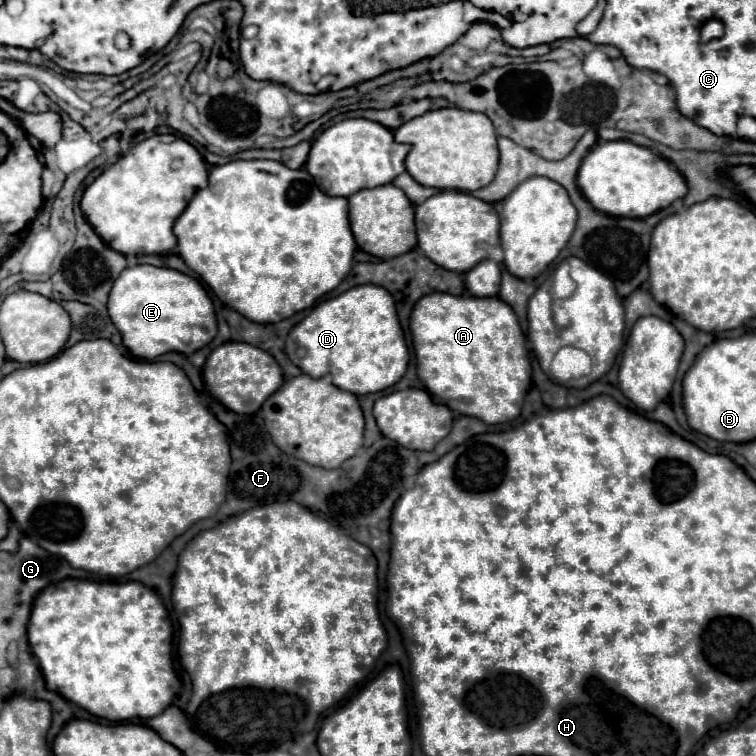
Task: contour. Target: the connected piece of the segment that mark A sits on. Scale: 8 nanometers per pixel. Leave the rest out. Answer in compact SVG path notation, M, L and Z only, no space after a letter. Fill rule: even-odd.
M432 292L416 302L410 330L418 360L418 380L436 402L486 424L508 422L520 414L524 394L530 388L532 366L518 318L504 300Z

